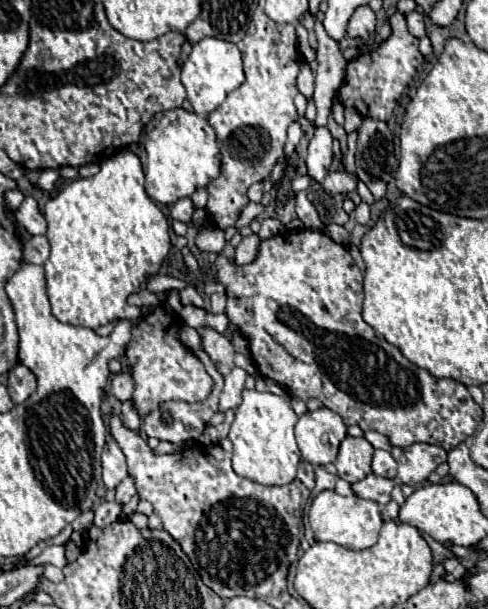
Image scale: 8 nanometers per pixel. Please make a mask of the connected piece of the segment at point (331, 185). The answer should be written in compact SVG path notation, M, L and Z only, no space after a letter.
M334 170L326 176L322 188L328 194L344 194L348 196L350 192L356 192L356 176L346 172L346 170Z

